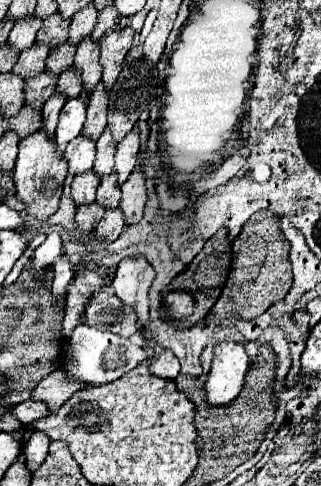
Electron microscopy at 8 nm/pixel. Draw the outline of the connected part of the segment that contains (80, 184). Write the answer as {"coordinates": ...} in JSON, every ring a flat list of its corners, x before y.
{"coordinates":[[85,172,85,174,79,174,73,178,71,200,73,200,75,208,81,208,81,206,95,202,95,190,97,190,99,182,101,180,93,172]]}

